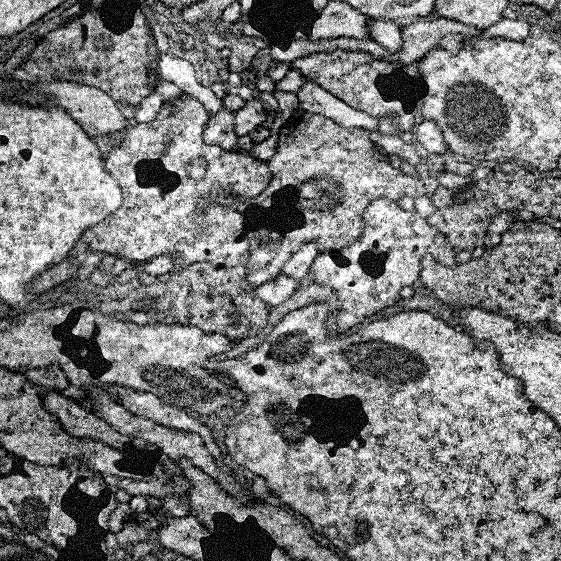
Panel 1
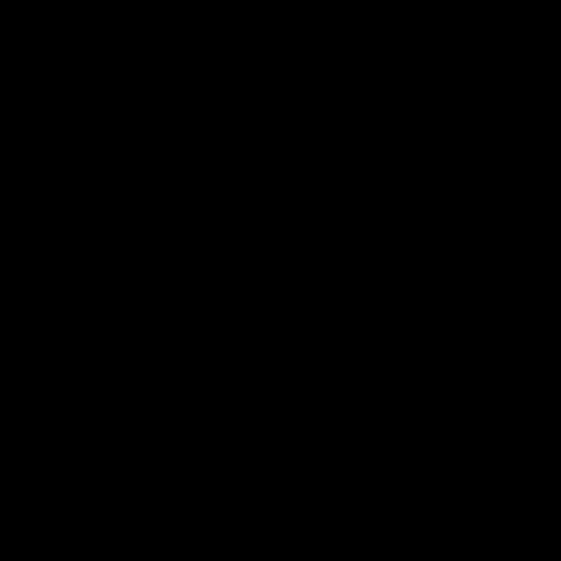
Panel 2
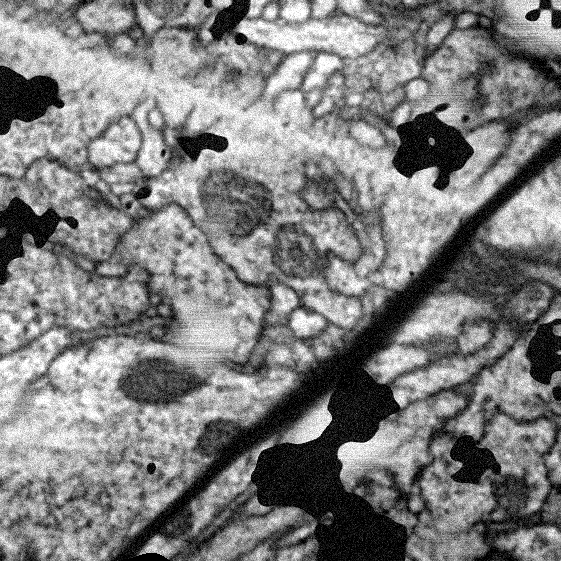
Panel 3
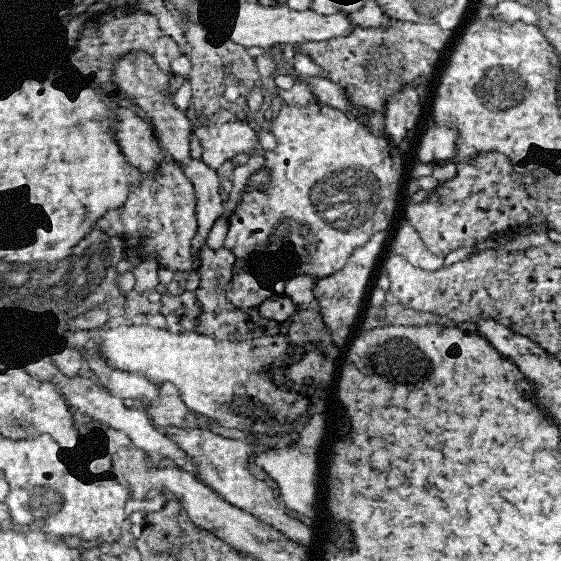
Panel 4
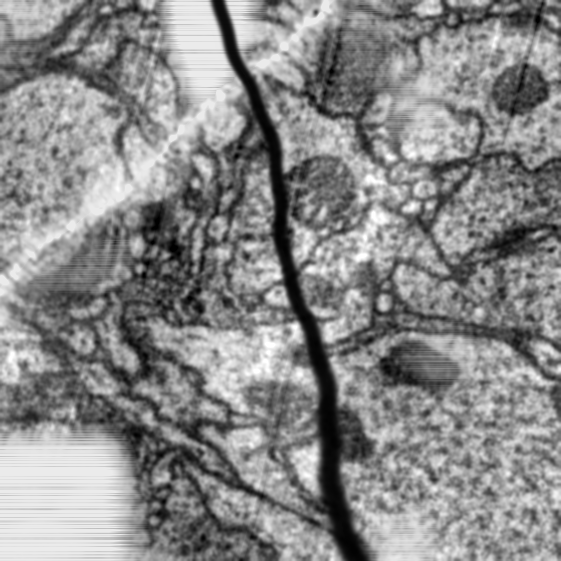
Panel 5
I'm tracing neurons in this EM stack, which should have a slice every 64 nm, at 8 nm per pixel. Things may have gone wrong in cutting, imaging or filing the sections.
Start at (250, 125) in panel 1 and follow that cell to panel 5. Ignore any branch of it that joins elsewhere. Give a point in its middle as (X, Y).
(222, 125)

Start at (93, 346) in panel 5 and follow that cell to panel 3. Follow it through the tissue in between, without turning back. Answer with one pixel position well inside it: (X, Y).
(474, 336)

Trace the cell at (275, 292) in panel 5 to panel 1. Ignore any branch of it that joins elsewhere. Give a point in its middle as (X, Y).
(277, 291)

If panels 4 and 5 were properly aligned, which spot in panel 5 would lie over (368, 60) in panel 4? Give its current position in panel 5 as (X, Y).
(342, 51)

